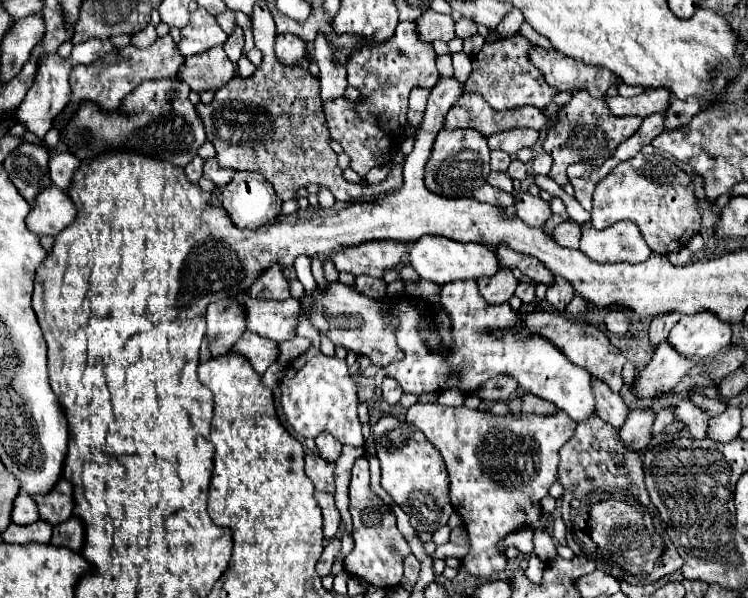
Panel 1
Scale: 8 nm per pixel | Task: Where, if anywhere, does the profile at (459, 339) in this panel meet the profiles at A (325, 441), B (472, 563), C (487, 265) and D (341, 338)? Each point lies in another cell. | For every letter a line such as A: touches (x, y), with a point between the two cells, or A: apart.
A: apart
B: touches (568, 415)
C: touches (457, 280)
D: touches (394, 334)

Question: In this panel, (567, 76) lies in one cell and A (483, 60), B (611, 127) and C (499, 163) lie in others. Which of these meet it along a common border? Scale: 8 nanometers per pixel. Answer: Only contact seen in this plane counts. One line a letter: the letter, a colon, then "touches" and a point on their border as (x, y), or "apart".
A: touches (541, 71)
B: touches (589, 93)
C: apart

